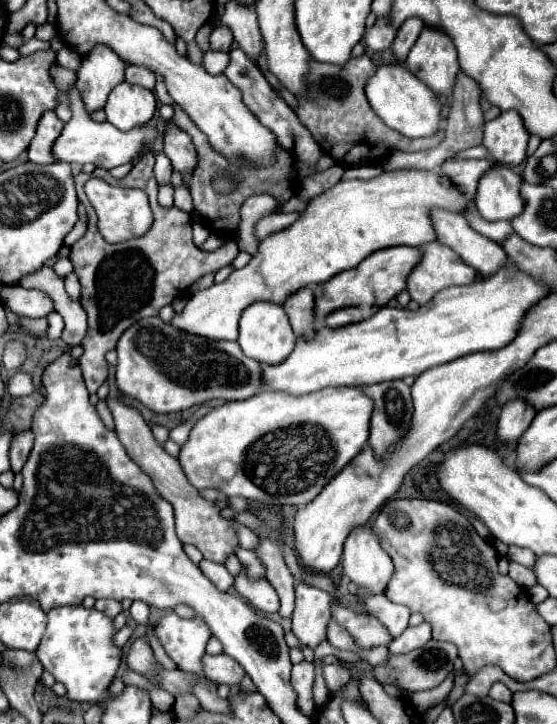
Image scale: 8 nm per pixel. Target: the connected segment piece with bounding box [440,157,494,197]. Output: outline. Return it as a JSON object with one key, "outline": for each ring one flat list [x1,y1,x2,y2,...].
{"outline":[[448,159,440,165,440,173,446,175,464,195,474,197,478,179,490,169,490,161,472,161,472,159]]}

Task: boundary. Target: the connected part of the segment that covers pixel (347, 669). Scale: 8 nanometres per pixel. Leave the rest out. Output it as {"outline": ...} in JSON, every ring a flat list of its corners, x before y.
{"outline":[[346,663,326,665,322,669,322,673,324,673,324,681,326,681,326,687,330,689,330,693,336,693,340,687,344,687,348,683,348,679,352,679,352,667]]}

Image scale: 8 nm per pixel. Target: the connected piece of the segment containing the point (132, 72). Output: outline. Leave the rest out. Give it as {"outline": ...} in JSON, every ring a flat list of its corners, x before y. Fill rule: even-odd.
{"outline":[[128,65,126,67,126,81,128,83,134,83,134,85,142,85,146,89,154,89,154,83,156,83,156,77,152,71,144,69,144,67,138,67,138,65]]}

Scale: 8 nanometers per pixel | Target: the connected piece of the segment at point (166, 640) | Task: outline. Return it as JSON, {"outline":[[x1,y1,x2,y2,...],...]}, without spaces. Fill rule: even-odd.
{"outline":[[166,611,154,625,154,635,162,643,164,651,172,661,176,661,178,669,190,673,202,673,202,655,208,639,210,629,200,621,200,617,182,619,174,611],[196,661,196,663,194,663]]}

